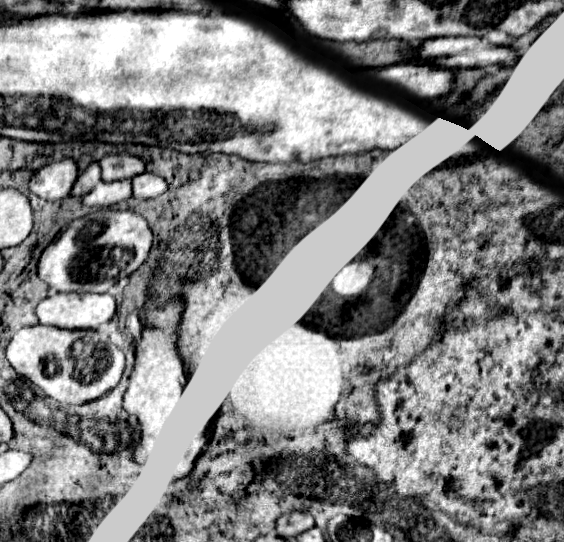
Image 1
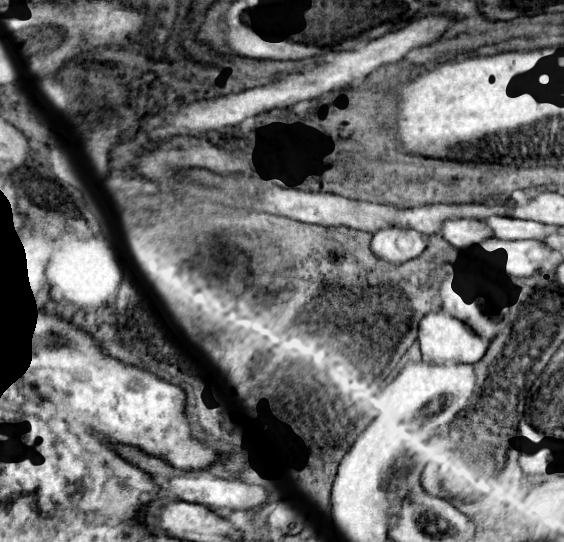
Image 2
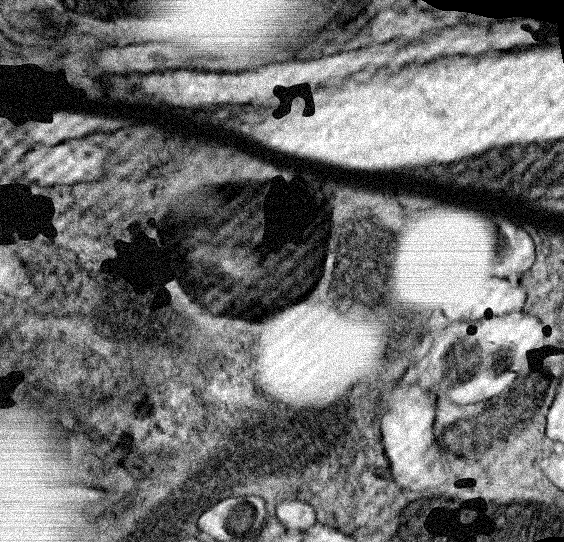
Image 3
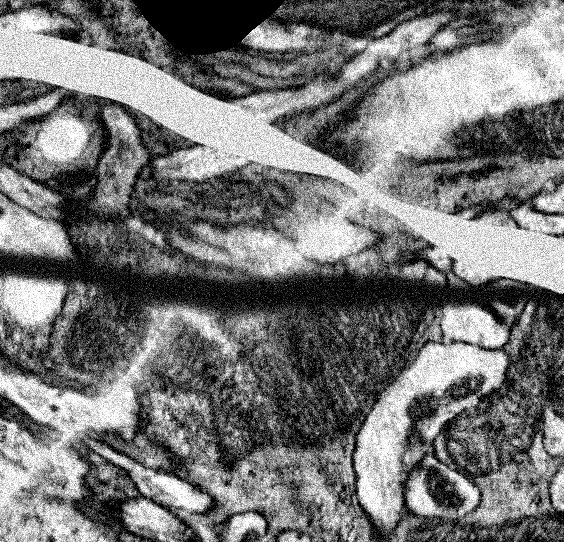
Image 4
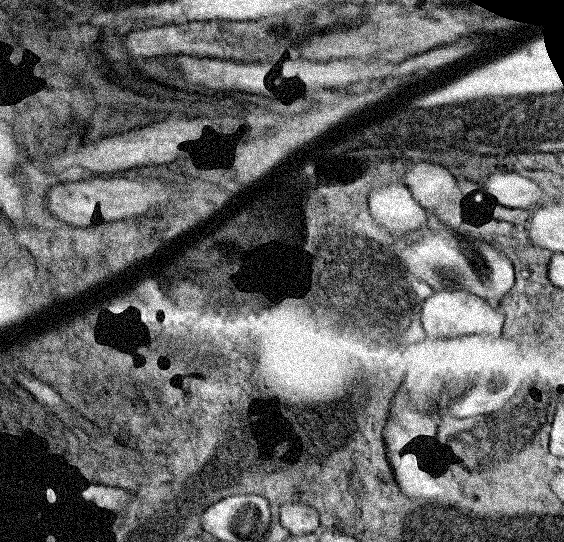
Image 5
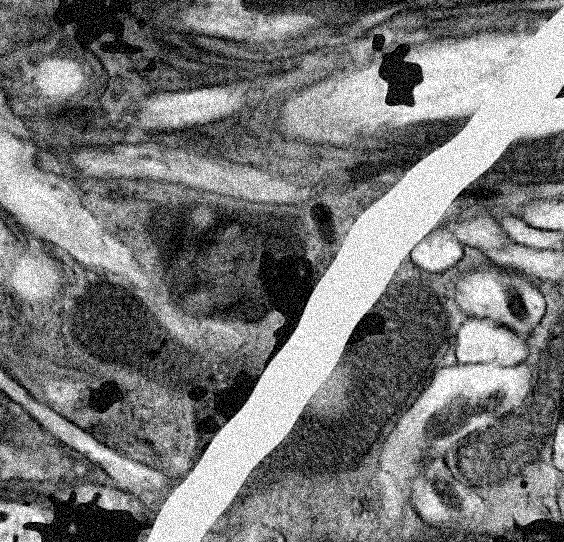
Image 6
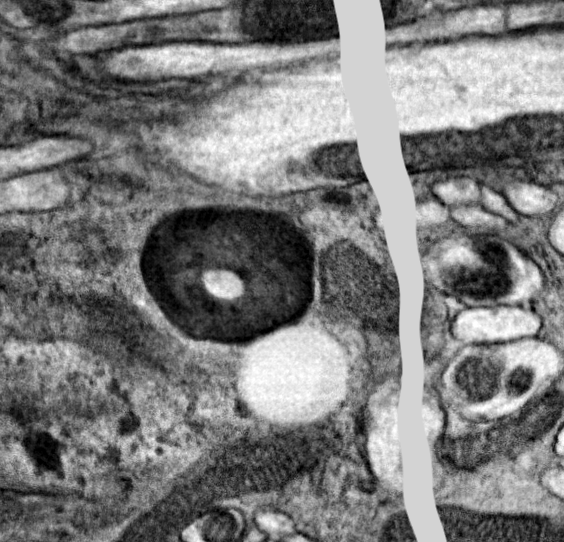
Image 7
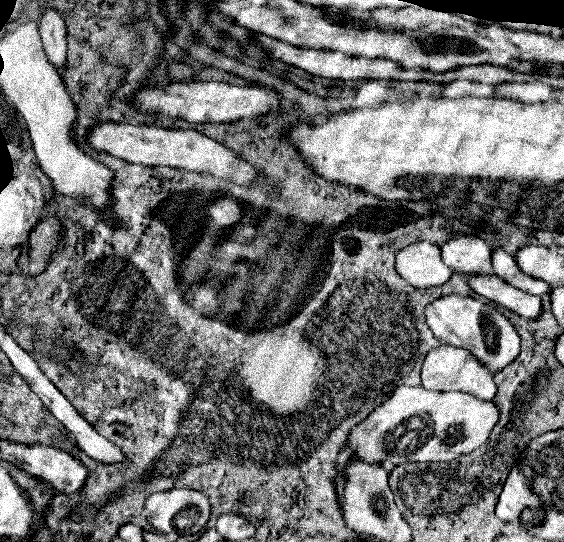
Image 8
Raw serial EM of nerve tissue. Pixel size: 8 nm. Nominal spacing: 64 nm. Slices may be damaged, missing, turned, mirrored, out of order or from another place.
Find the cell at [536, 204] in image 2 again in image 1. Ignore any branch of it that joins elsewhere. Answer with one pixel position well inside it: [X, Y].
[55, 181]

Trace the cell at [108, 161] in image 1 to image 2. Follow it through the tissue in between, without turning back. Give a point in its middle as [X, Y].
[461, 234]

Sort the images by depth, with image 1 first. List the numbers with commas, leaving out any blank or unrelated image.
1, 7, 3, 5, 8, 6, 4, 2

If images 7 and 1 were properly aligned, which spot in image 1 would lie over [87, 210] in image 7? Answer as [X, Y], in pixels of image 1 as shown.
[485, 190]

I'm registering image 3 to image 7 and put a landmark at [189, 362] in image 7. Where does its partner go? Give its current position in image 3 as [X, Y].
[205, 340]

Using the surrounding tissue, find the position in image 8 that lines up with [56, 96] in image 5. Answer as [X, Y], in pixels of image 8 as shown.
[107, 38]

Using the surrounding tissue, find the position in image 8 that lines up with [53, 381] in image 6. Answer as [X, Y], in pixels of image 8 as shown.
[41, 336]

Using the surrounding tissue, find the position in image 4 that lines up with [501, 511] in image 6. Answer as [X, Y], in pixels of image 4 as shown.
[492, 499]

